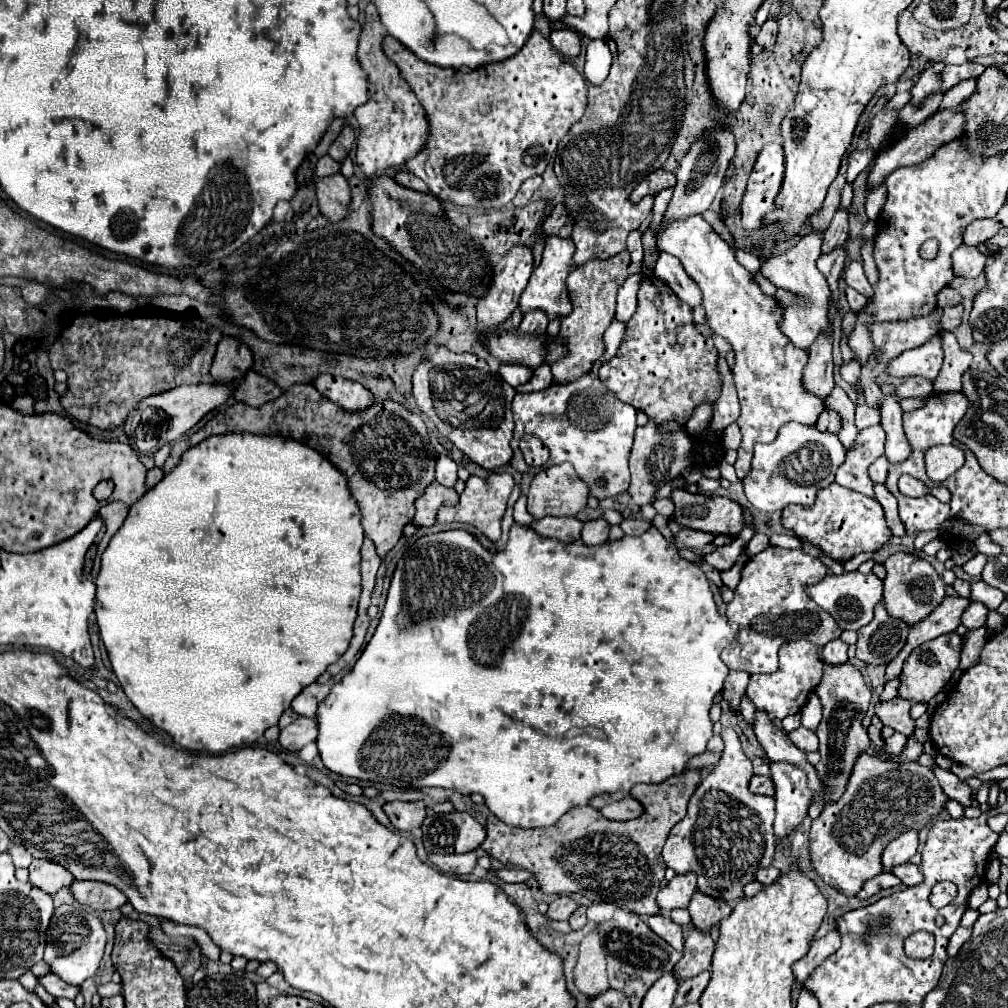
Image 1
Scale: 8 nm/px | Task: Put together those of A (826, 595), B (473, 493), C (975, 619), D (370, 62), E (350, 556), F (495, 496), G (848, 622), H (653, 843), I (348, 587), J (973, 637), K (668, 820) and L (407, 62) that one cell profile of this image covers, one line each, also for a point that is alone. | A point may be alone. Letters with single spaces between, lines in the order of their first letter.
A G
B F
C
D
E I
H K
J
L

